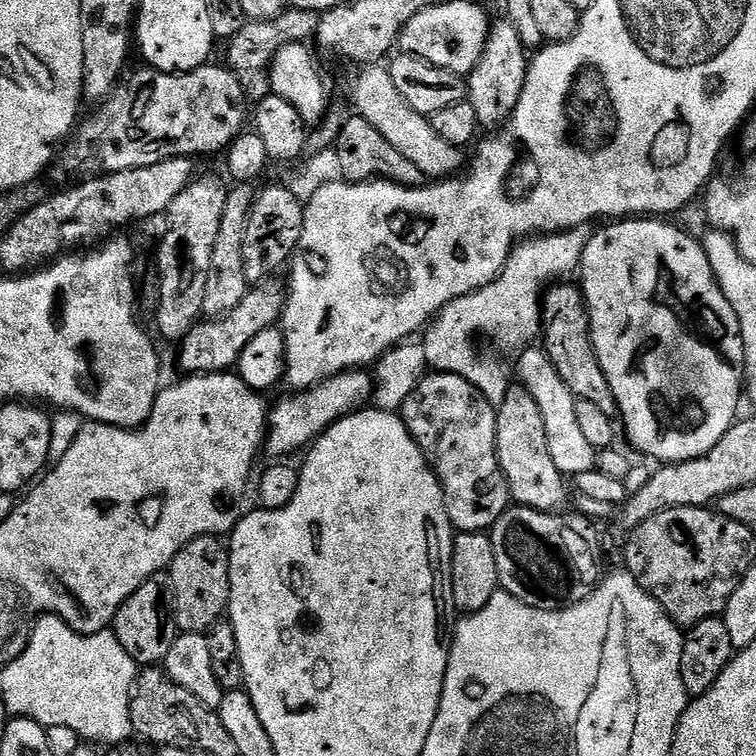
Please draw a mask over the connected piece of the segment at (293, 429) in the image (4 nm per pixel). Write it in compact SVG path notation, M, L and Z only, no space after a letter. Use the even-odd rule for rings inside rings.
M350 368L328 376L319 383L292 390L276 405L271 405L266 416L266 448L273 452L273 457L288 458L291 452L307 449L319 437L343 416L361 411L373 399L374 376L371 371Z

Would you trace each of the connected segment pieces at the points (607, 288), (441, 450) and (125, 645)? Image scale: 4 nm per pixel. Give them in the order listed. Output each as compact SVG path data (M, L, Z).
M624 218L619 222L612 222L609 228L600 233L589 235L588 245L580 258L578 269L579 287L584 294L584 305L588 307L588 328L592 332L592 349L596 351L598 362L602 370L608 375L608 385L616 399L619 419L624 419L622 432L628 435L628 440L640 452L660 460L664 464L677 464L683 460L693 460L705 456L738 419L736 411L740 408L742 400L742 385L746 380L746 365L744 362L744 339L740 333L738 314L734 306L726 298L726 294L716 282L716 275L712 273L704 245L695 235L689 234L683 227L675 228L672 224L663 224L660 218Z
M453 372L425 375L420 385L406 398L402 407L404 425L418 442L432 465L444 492L446 514L456 532L488 532L510 506L508 483L500 469L496 453L496 408L471 380Z
M153 578L142 582L142 586L138 586L138 590L134 590L134 594L130 594L130 598L126 598L126 602L122 602L118 614L110 625L112 635L118 638L122 650L126 650L126 654L130 654L130 658L137 666L163 665L165 658L170 654L170 646L174 646L178 635L176 620L172 616L169 589L163 583L160 585L158 581L159 579Z

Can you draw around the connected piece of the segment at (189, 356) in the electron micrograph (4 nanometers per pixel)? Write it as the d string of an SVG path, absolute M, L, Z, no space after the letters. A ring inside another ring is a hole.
M260 282L249 287L247 293L236 306L228 309L219 318L208 318L205 324L196 322L183 337L180 348L180 364L188 374L211 374L231 369L240 359L250 338L262 334L262 330L273 327L281 319L285 293L272 282Z

